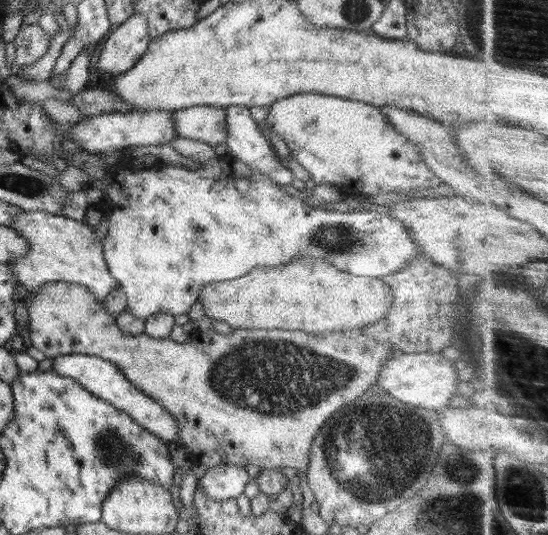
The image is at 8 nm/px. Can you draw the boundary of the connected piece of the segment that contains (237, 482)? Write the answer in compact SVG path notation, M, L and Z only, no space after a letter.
M218 465L207 469L203 478L198 480L207 497L217 501L237 499L251 491L247 471L236 465Z

